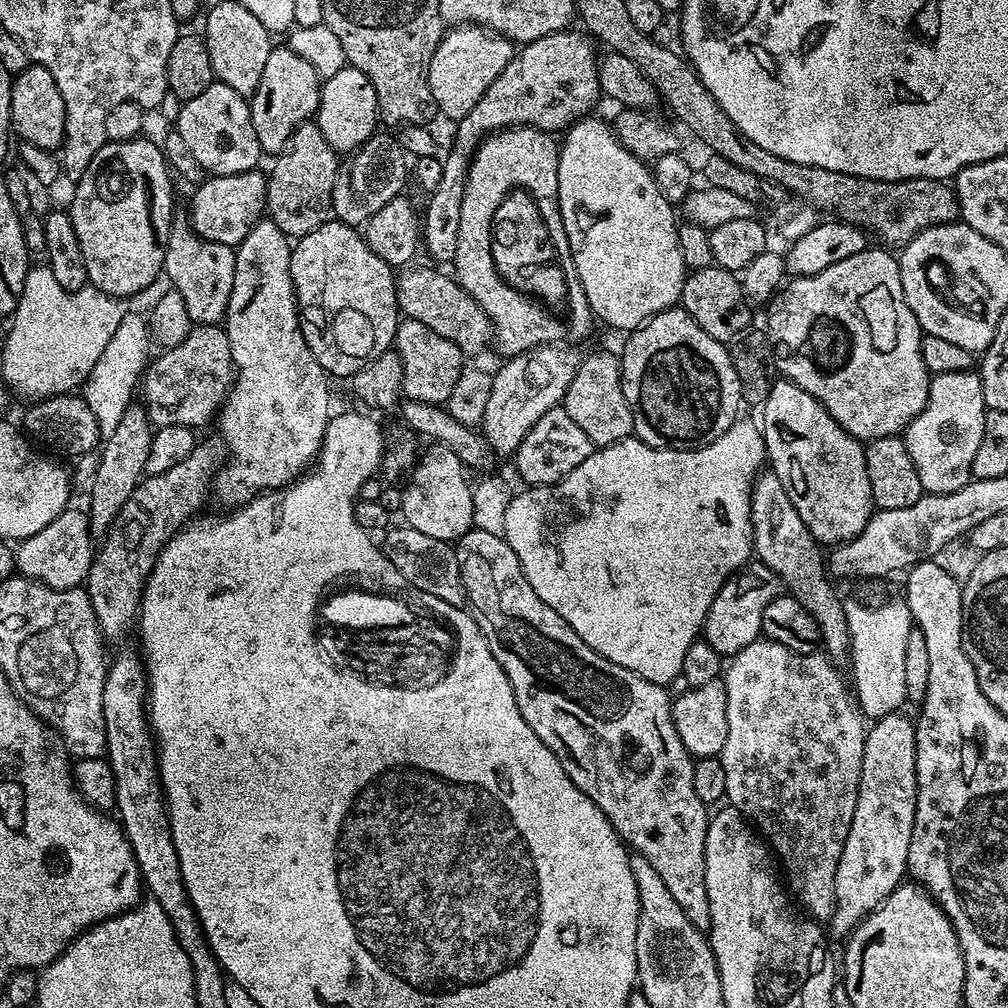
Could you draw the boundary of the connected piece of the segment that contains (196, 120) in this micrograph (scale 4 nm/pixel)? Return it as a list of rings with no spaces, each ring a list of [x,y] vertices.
[[[213,82],[202,94],[189,101],[181,103],[180,117],[174,123],[174,128],[183,137],[183,141],[190,146],[194,158],[200,163],[205,173],[212,176],[229,176],[230,174],[242,174],[251,172],[257,167],[256,164],[262,159],[258,134],[254,134],[254,122],[252,121],[252,110],[249,101],[238,90],[230,90],[230,86],[219,82]]]

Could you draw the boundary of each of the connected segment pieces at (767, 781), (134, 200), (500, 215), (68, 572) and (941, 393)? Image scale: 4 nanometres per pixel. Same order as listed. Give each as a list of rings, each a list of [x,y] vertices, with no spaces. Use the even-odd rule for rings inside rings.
[[[761,638],[731,657],[722,672],[728,729],[726,746],[718,759],[726,770],[727,803],[759,829],[779,863],[784,863],[783,875],[795,903],[817,922],[827,921],[832,914],[834,874],[854,818],[866,735],[865,717],[835,667],[838,668],[819,651],[798,654]]]
[[[143,138],[106,142],[94,154],[86,174],[75,181],[76,193],[72,196],[70,215],[74,222],[74,234],[82,246],[82,258],[86,262],[88,283],[102,290],[107,296],[129,298],[144,292],[161,275],[164,267],[164,251],[168,235],[172,233],[172,180],[170,167],[159,143],[151,144]]]
[[[513,190],[507,198],[498,206],[498,210],[492,219],[492,241],[490,242],[492,261],[498,270],[498,274],[514,290],[523,292],[529,298],[535,298],[541,305],[563,305],[568,298],[566,278],[560,269],[560,263],[556,261],[556,251],[552,245],[550,234],[546,230],[546,222],[536,205],[536,199],[529,192]]]
[[[75,506],[65,508],[50,526],[42,526],[38,534],[19,541],[15,545],[15,571],[21,577],[28,577],[53,589],[79,588],[87,581],[88,571],[94,555],[94,533],[88,525],[88,513]]]
[[[979,371],[942,372],[931,377],[926,406],[902,433],[925,493],[937,496],[957,492],[972,479],[972,463],[982,442],[985,411]]]

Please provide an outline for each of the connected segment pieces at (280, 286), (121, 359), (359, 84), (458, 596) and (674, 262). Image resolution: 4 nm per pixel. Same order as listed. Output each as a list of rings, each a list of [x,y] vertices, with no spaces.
[[[261,218],[257,220],[255,226],[246,234],[246,238],[236,248],[236,273],[234,274],[234,286],[230,294],[228,303],[228,314],[226,317],[226,331],[230,350],[232,351],[232,366],[234,369],[234,383],[231,392],[224,400],[224,406],[218,413],[218,434],[224,439],[224,444],[228,447],[228,461],[224,467],[216,474],[214,481],[214,496],[227,506],[239,506],[248,503],[253,496],[259,496],[265,490],[283,490],[289,484],[305,475],[306,470],[313,467],[314,461],[319,457],[320,449],[324,447],[324,431],[328,428],[330,411],[328,412],[328,380],[322,365],[316,361],[310,346],[306,346],[306,338],[300,329],[300,318],[296,307],[296,291],[290,278],[290,258],[292,250],[289,237],[285,236],[282,230],[271,218]]]
[[[132,311],[126,312],[106,349],[102,350],[102,355],[94,364],[90,376],[85,380],[82,395],[98,419],[101,435],[113,433],[122,420],[122,414],[131,407],[130,396],[135,386],[137,389],[146,368],[148,344],[150,345],[150,338],[145,317]]]
[[[345,66],[338,74],[327,77],[320,86],[320,104],[316,108],[314,122],[322,130],[326,142],[338,154],[351,154],[361,148],[367,140],[371,140],[378,131],[378,109],[376,91],[362,74],[362,70]]]
[[[407,526],[389,527],[383,533],[384,544],[382,543],[383,555],[388,561],[414,586],[419,592],[430,594],[434,598],[442,598],[442,602],[450,602],[450,606],[464,608],[466,597],[464,587],[460,581],[460,567],[456,557],[455,547],[449,541],[432,538],[421,531]]]
[[[589,114],[576,121],[571,128],[563,133],[560,144],[560,161],[558,162],[558,198],[560,199],[560,213],[562,222],[566,230],[566,238],[570,242],[570,250],[574,258],[574,266],[578,278],[582,282],[582,290],[586,290],[586,302],[590,302],[590,310],[597,321],[609,324],[612,328],[628,328],[635,330],[641,324],[645,324],[652,316],[657,316],[667,308],[673,307],[679,301],[684,289],[684,277],[686,269],[682,262],[682,250],[678,250],[678,216],[672,213],[673,201],[667,200],[658,190],[656,179],[652,176],[649,165],[645,161],[639,160],[630,150],[626,150],[618,142],[613,125],[604,120],[599,120],[596,114]]]

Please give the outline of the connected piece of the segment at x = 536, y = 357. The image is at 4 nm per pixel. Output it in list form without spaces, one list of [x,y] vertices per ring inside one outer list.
[[[549,342],[520,356],[505,359],[504,365],[495,369],[482,421],[482,435],[495,455],[497,452],[500,456],[511,457],[530,426],[534,426],[546,410],[557,407],[563,401],[581,359],[581,353],[576,353],[574,349],[559,348],[556,342]]]

